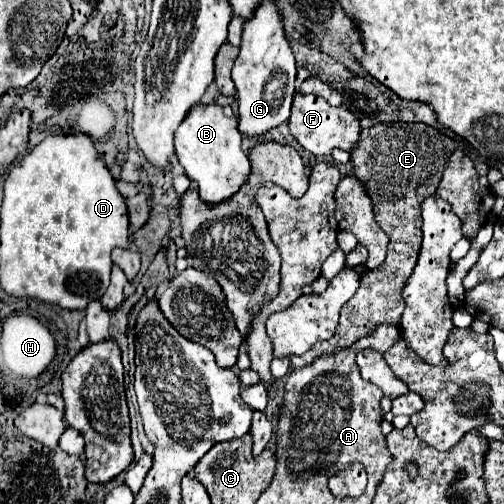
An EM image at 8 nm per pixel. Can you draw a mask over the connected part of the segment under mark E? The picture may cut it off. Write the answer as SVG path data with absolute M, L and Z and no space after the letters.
M378 123L362 135L358 145L352 149L354 175L364 181L366 191L374 203L376 221L390 239L388 255L380 267L362 275L360 289L342 307L336 335L328 341L314 345L312 351L300 357L292 355L292 367L310 365L322 355L330 355L334 351L350 347L380 323L400 325L400 317L404 311L402 289L416 265L422 241L420 203L436 191L440 177L446 169L446 159L456 149L464 149L464 143L446 137L438 129L432 129L424 123Z

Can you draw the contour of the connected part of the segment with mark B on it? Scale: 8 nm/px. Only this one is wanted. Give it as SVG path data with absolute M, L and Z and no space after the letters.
M216 103L196 105L178 127L174 149L188 179L198 183L200 199L204 203L222 203L230 199L250 175L250 161L240 149L238 119L230 107L220 107Z

